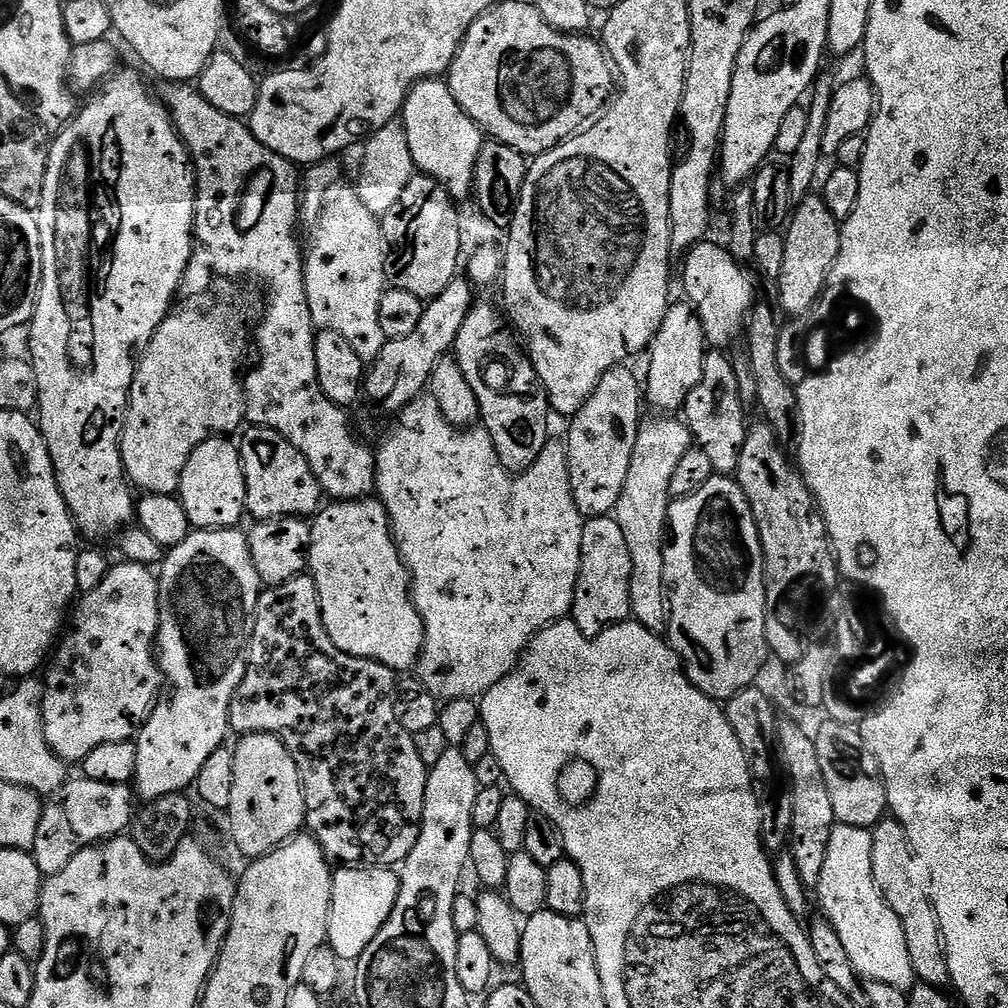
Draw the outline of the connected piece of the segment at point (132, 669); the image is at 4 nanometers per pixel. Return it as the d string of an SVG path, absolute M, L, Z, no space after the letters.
M113 563L109 567L106 578L102 578L102 582L97 588L85 592L79 597L78 603L71 613L70 623L63 635L59 637L58 647L47 665L47 668L49 667L48 681L42 684L40 713L42 714L42 723L44 723L44 737L52 753L68 766L73 766L72 764L76 764L76 766L83 765L85 758L90 754L90 750L98 750L98 746L102 746L106 742L131 741L144 727L144 723L151 718L152 712L158 703L158 697L162 692L162 673L158 667L157 657L154 655L156 631L160 629L160 581L157 573L151 568L144 568L140 564L119 563Z

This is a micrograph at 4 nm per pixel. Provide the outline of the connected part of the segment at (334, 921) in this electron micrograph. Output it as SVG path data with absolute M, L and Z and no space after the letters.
M343 866L337 867L332 874L332 905L330 906L330 914L328 915L328 938L326 941L327 947L334 950L334 954L338 954L338 958L345 962L359 961L360 955L370 946L370 942L374 942L374 938L384 923L390 918L392 911L394 910L396 903L398 902L398 896L400 894L400 877L391 868L345 868Z

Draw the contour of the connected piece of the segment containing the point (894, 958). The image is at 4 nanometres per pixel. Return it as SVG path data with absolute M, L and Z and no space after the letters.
M837 823L830 834L826 862L822 862L822 874L814 892L820 899L823 919L838 934L858 977L905 990L917 983L914 966L910 966L910 954L906 950L906 934L902 934L902 922L898 914L890 910L874 882L872 833L869 829Z

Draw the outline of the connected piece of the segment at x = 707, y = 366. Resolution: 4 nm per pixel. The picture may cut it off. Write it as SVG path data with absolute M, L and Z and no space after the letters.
M709 351L704 357L702 382L690 390L682 409L682 420L692 431L695 447L701 448L706 458L710 458L713 473L721 476L735 473L749 429L749 425L744 424L744 412L746 405L738 394L738 378L734 378L731 359L723 351Z

